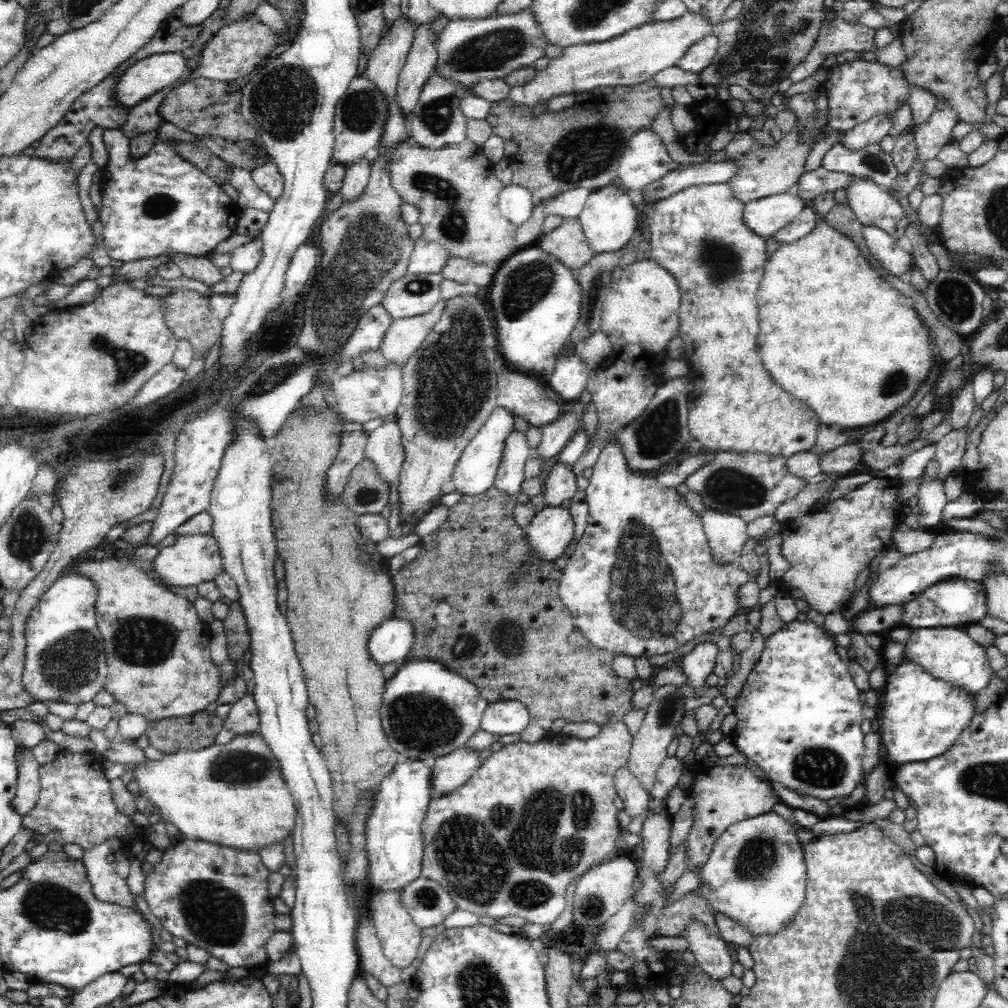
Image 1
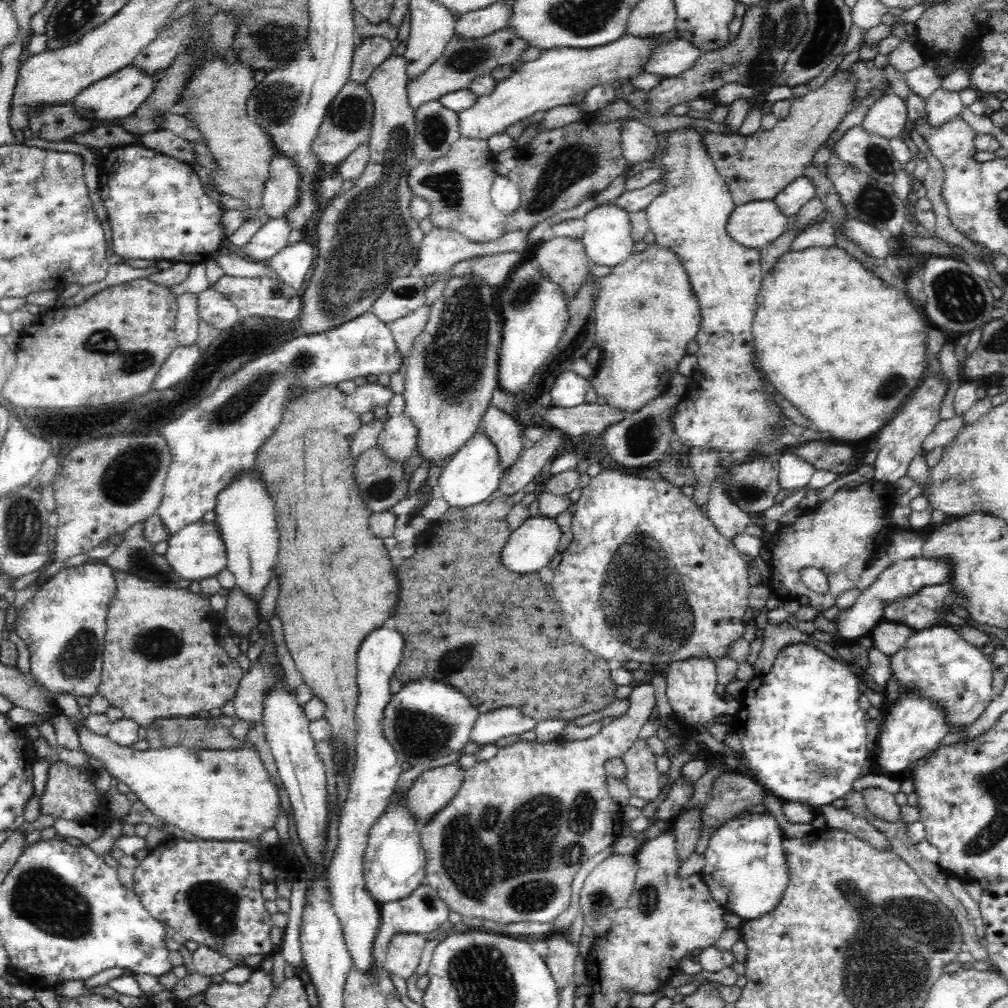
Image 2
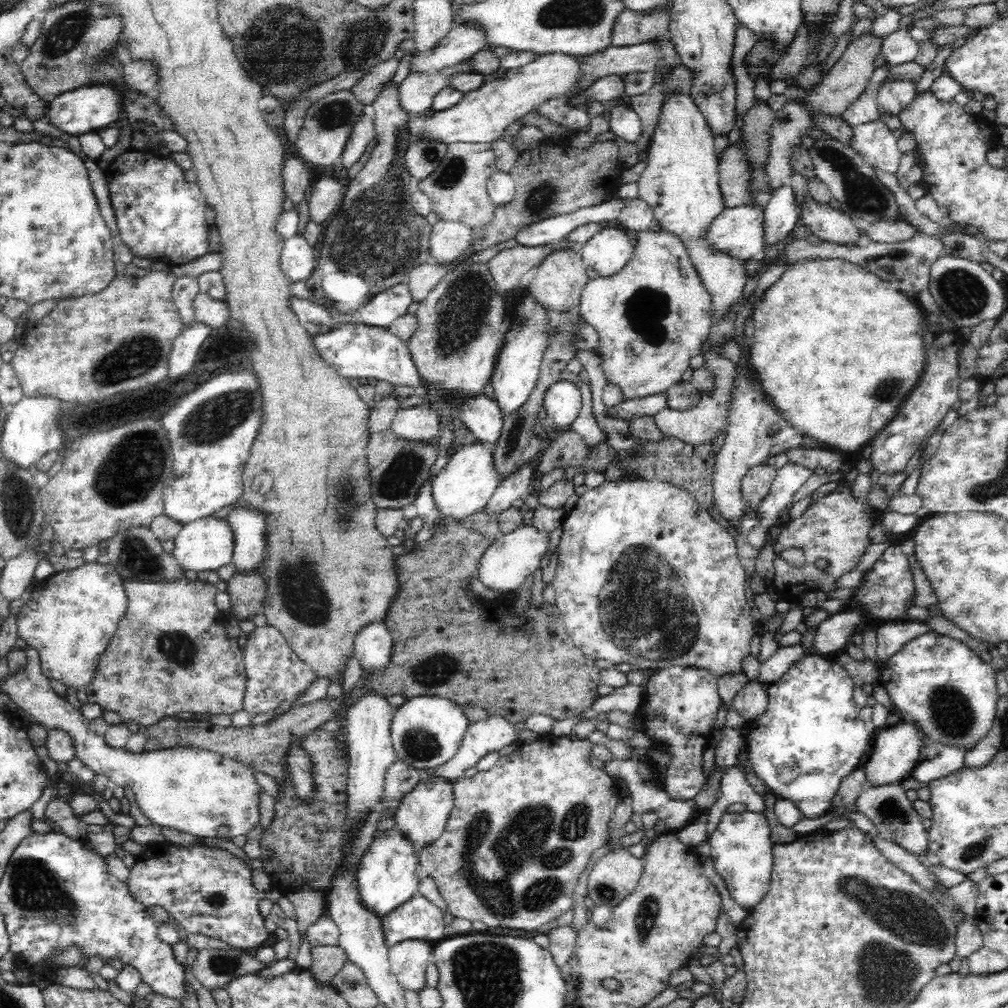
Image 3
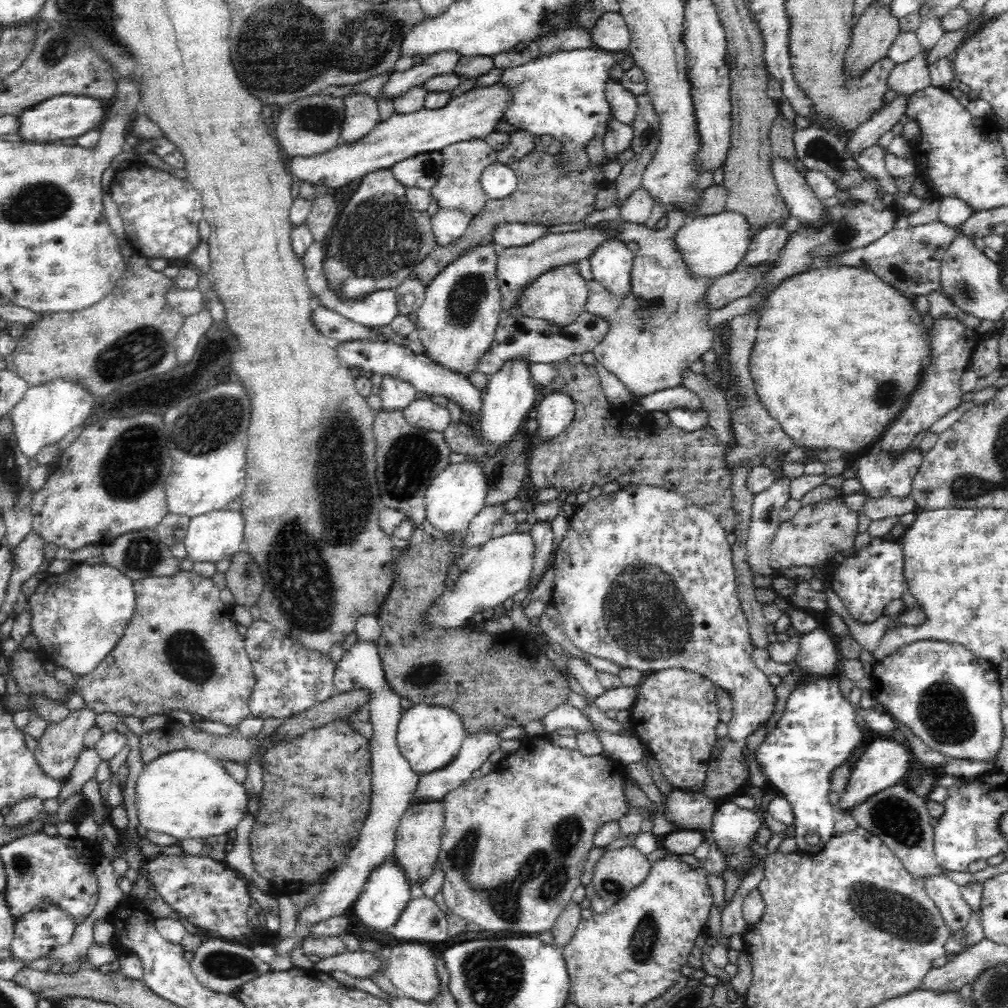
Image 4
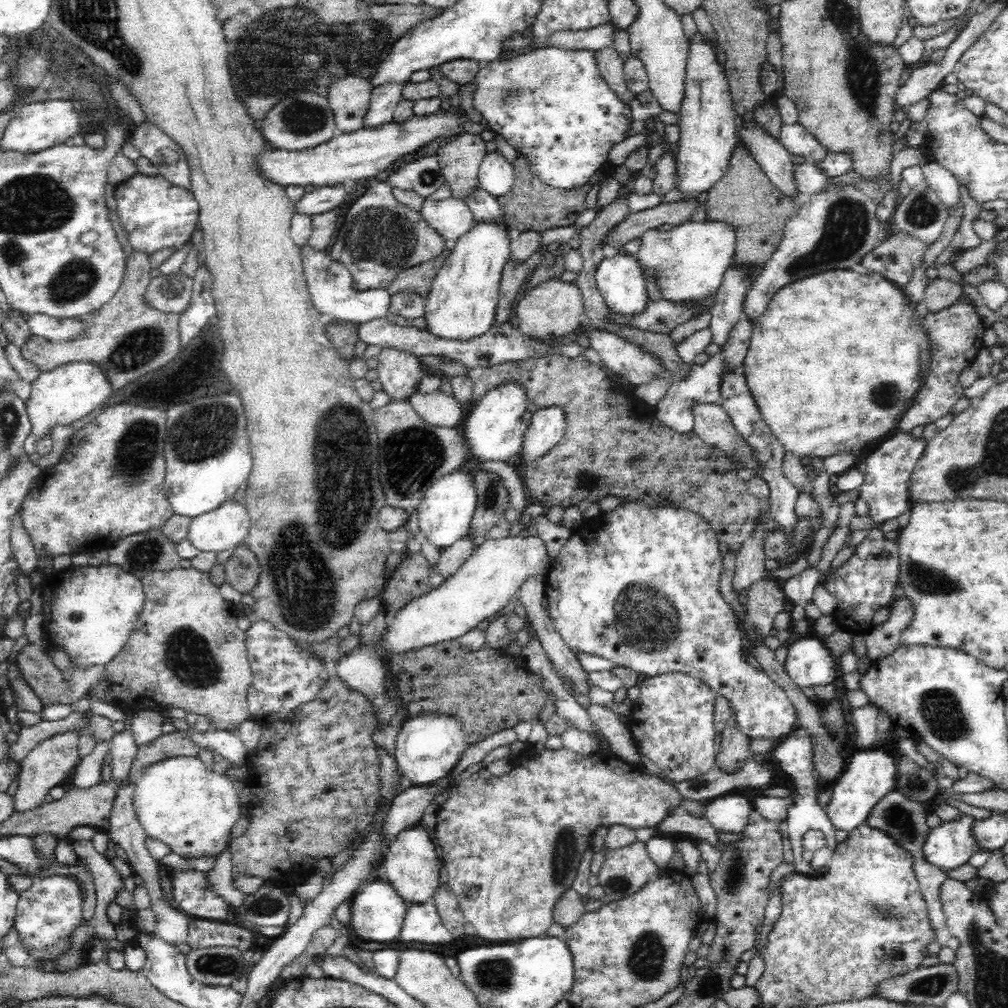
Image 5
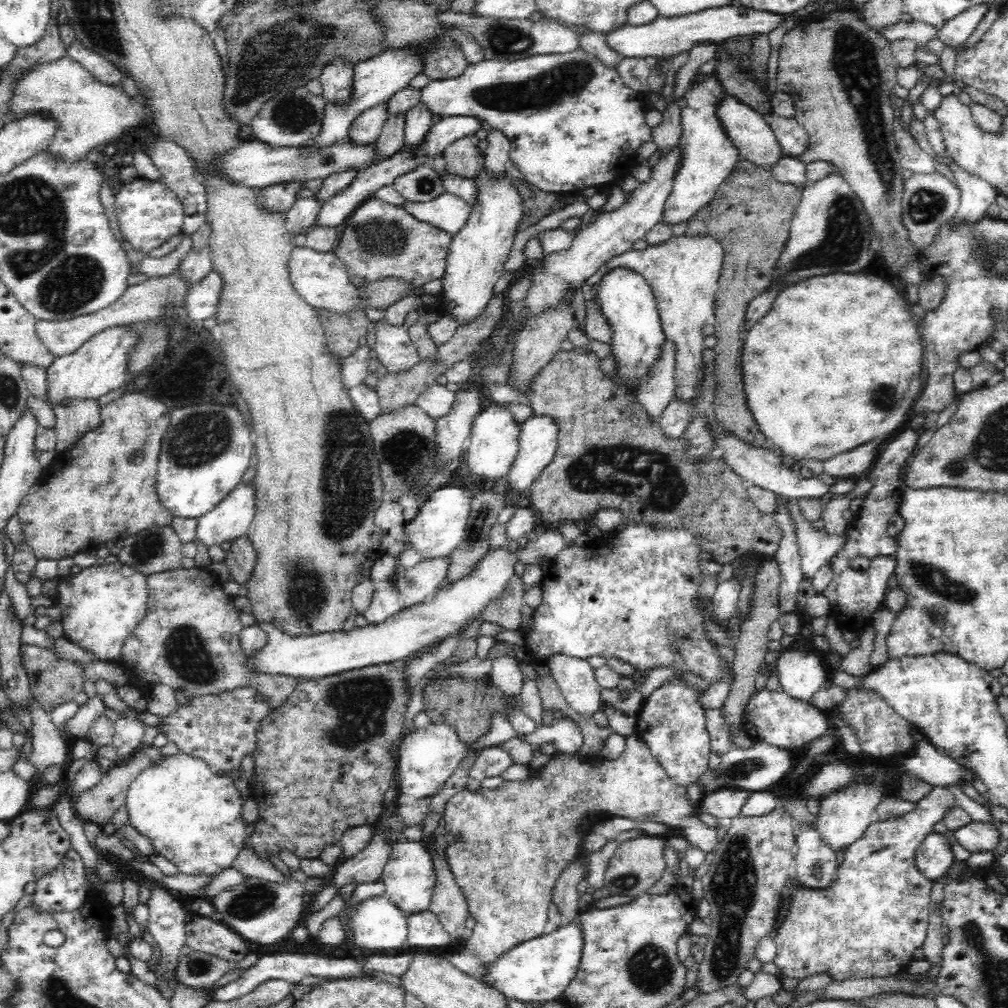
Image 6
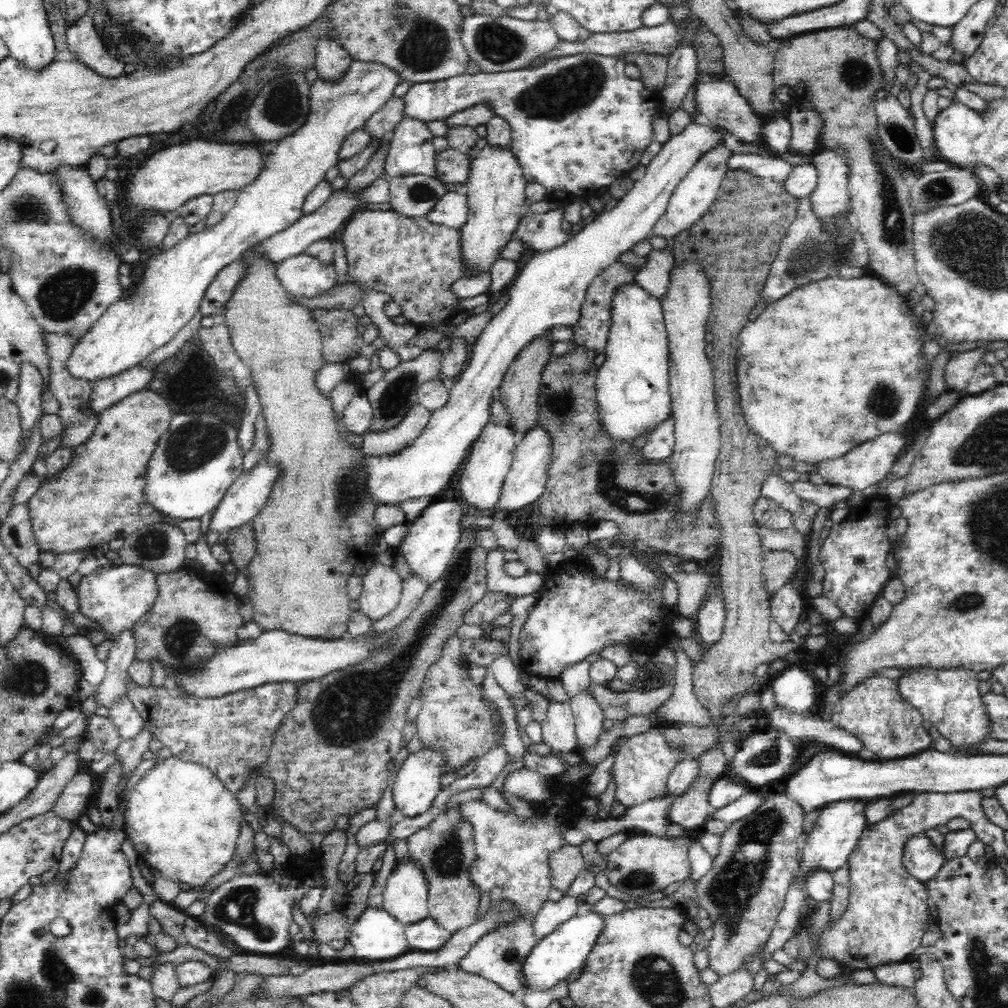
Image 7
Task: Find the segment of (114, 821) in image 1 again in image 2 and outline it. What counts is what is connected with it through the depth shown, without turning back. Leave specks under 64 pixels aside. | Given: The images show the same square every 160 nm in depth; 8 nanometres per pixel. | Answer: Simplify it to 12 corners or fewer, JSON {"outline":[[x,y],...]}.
{"outline":[[50,764],[40,815],[92,826],[111,820],[97,772]]}

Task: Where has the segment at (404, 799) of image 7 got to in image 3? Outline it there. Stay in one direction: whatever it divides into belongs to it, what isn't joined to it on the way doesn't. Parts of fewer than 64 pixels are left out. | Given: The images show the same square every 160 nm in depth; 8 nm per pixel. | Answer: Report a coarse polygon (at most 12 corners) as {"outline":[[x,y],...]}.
{"outline":[[422,694],[396,708],[398,760],[423,772],[457,752],[469,720]]}

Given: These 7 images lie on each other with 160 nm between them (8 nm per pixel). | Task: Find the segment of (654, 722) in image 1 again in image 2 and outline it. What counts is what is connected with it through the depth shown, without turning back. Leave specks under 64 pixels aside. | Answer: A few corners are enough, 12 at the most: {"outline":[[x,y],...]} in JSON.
{"outline":[[647,739],[622,759],[631,796],[653,801],[662,782]]}

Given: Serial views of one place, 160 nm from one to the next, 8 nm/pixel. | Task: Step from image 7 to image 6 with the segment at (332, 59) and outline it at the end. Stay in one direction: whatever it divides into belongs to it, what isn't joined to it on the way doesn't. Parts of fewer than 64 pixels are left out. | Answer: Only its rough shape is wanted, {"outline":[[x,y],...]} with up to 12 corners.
{"outline":[[342,59],[322,69],[328,103],[348,103],[355,66]]}

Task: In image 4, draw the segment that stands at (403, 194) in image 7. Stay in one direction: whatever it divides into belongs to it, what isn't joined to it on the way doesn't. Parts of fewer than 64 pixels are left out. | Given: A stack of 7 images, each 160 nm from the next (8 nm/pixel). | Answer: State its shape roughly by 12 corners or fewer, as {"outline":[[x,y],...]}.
{"outline":[[441,152],[416,154],[391,171],[407,188],[429,190],[440,176]]}

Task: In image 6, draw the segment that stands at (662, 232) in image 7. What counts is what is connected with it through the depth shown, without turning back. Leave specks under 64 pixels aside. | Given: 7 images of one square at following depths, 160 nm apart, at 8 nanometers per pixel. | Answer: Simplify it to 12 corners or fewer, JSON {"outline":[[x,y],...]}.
{"outline":[[715,73],[678,102],[682,157],[662,220],[708,205],[740,159]]}

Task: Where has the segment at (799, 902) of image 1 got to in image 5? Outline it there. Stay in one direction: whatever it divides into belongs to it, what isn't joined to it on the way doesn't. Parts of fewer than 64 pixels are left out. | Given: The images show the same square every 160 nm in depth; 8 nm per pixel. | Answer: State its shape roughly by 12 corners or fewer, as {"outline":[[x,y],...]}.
{"outline":[[727,794],[705,804],[718,834],[738,834],[748,824],[753,801]]}

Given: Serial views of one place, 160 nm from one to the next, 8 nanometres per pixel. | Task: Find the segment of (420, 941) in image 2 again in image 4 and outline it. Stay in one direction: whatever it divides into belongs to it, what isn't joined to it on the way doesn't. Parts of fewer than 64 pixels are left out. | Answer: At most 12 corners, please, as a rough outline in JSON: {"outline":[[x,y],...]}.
{"outline":[[389,947],[388,978],[412,1000],[427,1003],[442,989],[437,950]]}

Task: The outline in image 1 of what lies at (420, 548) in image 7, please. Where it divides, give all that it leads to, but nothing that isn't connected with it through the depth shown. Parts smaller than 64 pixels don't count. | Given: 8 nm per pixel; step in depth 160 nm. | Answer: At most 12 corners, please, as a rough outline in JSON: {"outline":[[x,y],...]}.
{"outline":[[498,406],[449,482],[476,496],[493,486],[515,417]]}

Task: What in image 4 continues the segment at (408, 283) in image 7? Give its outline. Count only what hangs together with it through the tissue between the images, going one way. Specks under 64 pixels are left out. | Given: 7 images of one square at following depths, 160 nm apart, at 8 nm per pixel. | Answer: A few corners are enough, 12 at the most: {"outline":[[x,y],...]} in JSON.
{"outline":[[390,168],[362,177],[325,241],[342,299],[395,289],[437,246]]}

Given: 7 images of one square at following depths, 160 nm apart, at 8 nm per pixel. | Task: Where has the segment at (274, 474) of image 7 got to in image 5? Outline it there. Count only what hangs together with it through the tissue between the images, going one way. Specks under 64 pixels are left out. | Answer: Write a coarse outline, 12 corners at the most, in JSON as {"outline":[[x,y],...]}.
{"outline":[[234,500],[191,519],[198,552],[233,551],[252,519]]}

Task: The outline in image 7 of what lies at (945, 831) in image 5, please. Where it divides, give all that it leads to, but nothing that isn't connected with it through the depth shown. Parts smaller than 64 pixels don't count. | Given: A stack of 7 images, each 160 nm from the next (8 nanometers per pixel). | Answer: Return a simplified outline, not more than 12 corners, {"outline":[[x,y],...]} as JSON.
{"outline":[[930,837],[905,843],[903,865],[926,883],[947,861]]}

